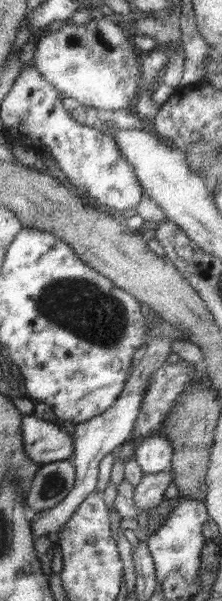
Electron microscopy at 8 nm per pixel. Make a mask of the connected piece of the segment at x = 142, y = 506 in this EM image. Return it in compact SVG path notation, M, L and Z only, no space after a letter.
M170 470L144 475L134 488L134 503L139 513L153 511L165 498L165 491L174 482Z

